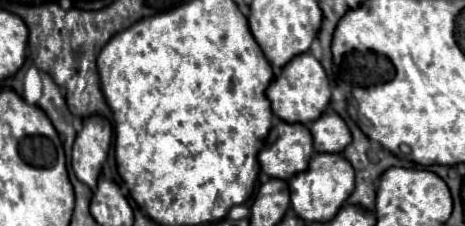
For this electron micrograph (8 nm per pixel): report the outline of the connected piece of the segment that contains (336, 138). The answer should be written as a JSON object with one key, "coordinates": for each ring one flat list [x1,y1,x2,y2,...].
{"coordinates":[[324,111,314,123,310,123,310,133,318,153,340,153,352,141,350,129,334,111]]}

